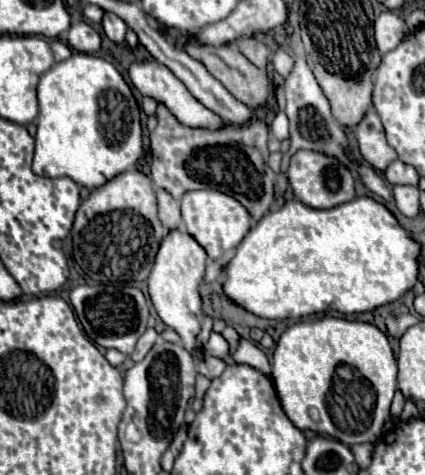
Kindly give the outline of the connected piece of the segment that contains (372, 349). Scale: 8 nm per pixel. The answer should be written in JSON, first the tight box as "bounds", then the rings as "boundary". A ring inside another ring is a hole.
{"bounds":[271,317,397,445],"boundary":[[[339,317],[311,318],[279,337],[271,377],[285,415],[297,429],[355,445],[377,441],[395,395],[397,361],[387,335],[375,325]],[[311,407],[319,411],[319,421],[309,415]]]}

